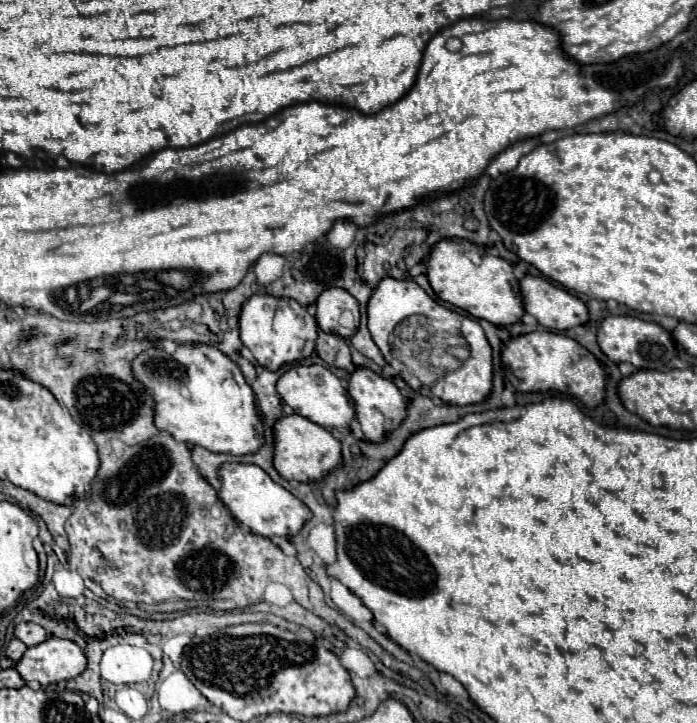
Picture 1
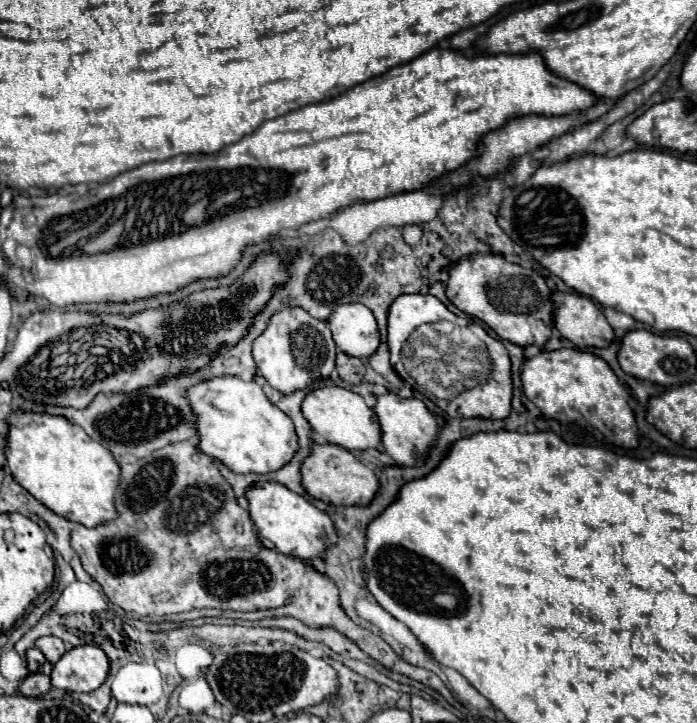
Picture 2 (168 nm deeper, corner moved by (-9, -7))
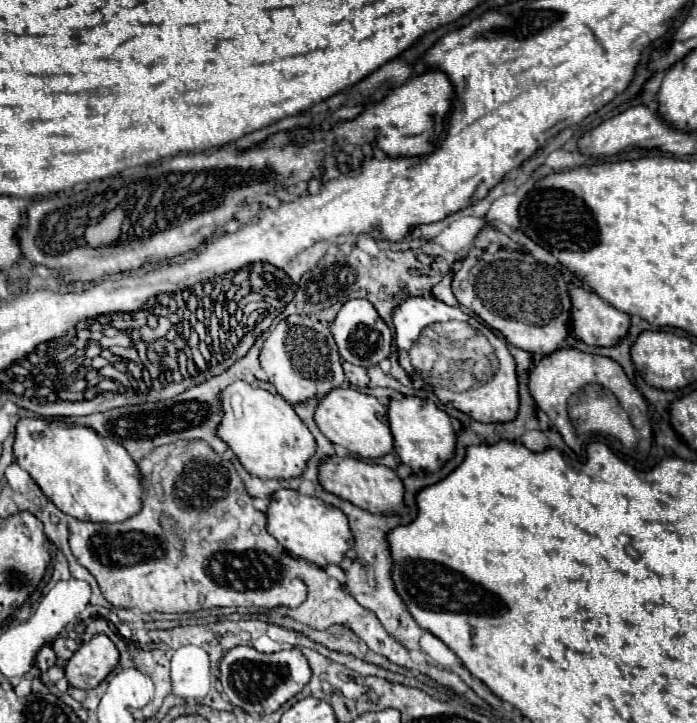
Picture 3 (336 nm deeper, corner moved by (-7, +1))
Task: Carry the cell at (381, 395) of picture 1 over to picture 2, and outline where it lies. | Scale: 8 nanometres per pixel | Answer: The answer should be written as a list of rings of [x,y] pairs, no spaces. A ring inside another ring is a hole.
[[[384,393],[376,397],[374,413],[382,427],[382,443],[386,453],[398,465],[416,465],[416,461],[422,463],[426,451],[430,449],[438,433],[438,423],[426,409],[426,405],[420,399],[400,399],[394,393]]]

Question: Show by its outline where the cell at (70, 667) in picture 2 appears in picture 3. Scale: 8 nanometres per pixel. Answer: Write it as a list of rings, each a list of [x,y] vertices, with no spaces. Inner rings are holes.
[[[96,635],[88,643],[82,643],[80,649],[76,651],[76,655],[68,661],[68,665],[66,665],[66,679],[68,679],[68,683],[72,687],[94,689],[96,685],[100,685],[108,677],[108,673],[118,665],[118,661],[120,661],[120,653],[118,653],[116,645],[106,635]]]

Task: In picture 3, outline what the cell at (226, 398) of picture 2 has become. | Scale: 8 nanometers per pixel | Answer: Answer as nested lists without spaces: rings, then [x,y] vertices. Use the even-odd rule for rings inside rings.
[[[234,381],[222,395],[224,419],[218,437],[228,443],[244,469],[260,479],[294,479],[306,469],[308,459],[316,453],[316,441],[290,403],[246,381]]]

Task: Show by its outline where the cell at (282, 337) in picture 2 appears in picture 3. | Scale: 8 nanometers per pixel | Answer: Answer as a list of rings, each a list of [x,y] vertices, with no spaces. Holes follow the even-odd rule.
[[[290,315],[288,319],[274,325],[270,337],[260,351],[260,365],[268,375],[280,397],[290,405],[306,403],[306,399],[322,399],[334,387],[346,385],[346,375],[340,363],[338,347],[328,325],[302,315]]]

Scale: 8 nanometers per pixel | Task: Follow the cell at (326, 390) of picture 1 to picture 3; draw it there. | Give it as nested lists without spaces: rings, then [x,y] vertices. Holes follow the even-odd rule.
[[[338,387],[330,391],[316,407],[314,419],[320,431],[336,445],[346,447],[358,459],[376,459],[394,451],[394,437],[388,427],[386,407],[376,399],[352,387]]]

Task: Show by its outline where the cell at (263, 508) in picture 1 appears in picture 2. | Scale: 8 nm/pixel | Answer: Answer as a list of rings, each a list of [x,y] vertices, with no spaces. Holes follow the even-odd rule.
[[[280,483],[252,485],[246,491],[246,499],[248,499],[250,519],[256,525],[260,537],[274,543],[274,547],[284,555],[292,555],[302,561],[308,561],[312,557],[322,555],[326,545],[336,543],[336,531],[332,519],[324,511],[308,503],[302,495],[292,493],[288,487]]]

